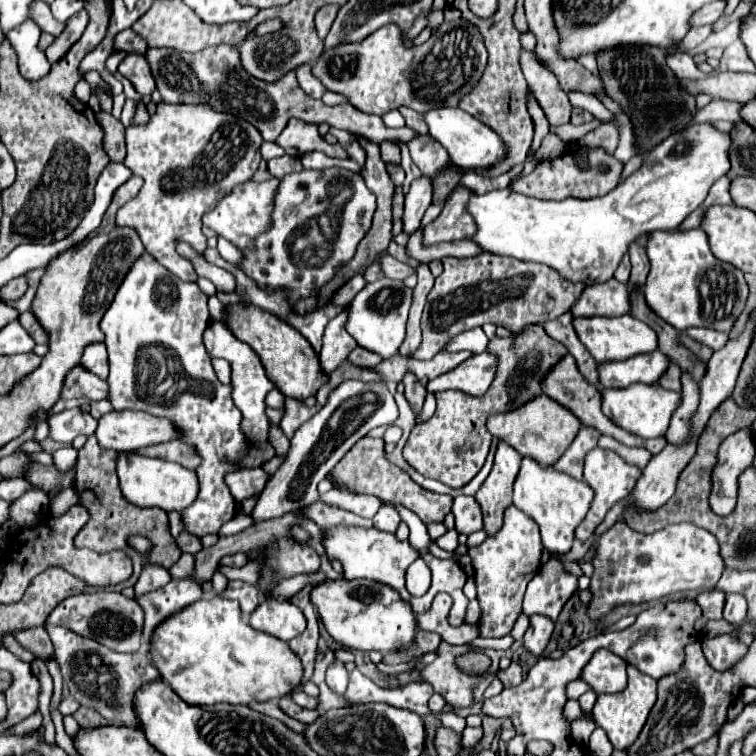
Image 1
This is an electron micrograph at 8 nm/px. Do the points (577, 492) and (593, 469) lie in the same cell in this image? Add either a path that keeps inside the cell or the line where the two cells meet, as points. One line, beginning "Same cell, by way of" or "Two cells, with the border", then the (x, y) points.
Two cells, with the border (575, 537), (576, 528), (586, 519), (595, 496), (594, 490), (583, 481)

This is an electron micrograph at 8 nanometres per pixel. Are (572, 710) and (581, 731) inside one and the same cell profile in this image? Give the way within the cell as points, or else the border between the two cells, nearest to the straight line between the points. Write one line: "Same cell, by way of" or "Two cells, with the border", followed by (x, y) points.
Two cells, with the border (571, 724), (580, 716), (588, 716), (588, 718), (594, 720)

